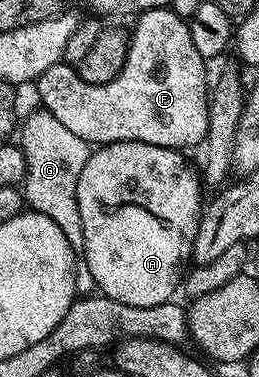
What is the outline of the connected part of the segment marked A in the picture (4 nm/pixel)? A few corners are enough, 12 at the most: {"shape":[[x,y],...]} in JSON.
{"shape":[[142,141],[79,174],[104,296],[174,300],[201,222],[198,170]]}

